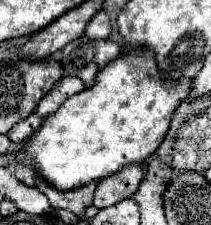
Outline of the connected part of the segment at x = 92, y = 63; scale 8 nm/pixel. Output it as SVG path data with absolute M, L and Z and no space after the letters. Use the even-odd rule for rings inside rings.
M81 36L61 50L61 66L65 74L77 76L85 82L85 86L91 86L97 72L109 60L117 58L119 52L121 46L113 40L95 40L89 36Z

